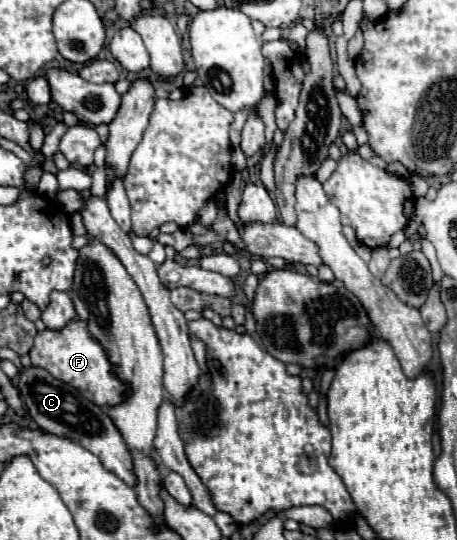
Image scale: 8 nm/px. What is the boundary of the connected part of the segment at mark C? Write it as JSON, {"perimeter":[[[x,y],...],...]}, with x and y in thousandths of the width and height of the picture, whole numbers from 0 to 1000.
{"perimeter":[[[77,676],[50,680],[42,687],[37,720],[42,720],[42,731],[55,746],[55,754],[59,754],[63,772],[90,794],[98,794],[116,806],[151,809],[155,817],[173,820],[177,828],[186,828],[190,835],[212,843],[221,850],[221,857],[239,872],[247,872],[260,887],[269,887],[278,898],[287,898],[287,902],[295,898],[295,880],[287,880],[287,839],[278,835],[278,824],[269,820],[256,791],[247,787],[247,780],[234,772],[234,765],[217,750],[186,739],[151,709],[120,702],[107,687],[77,680]]]}

